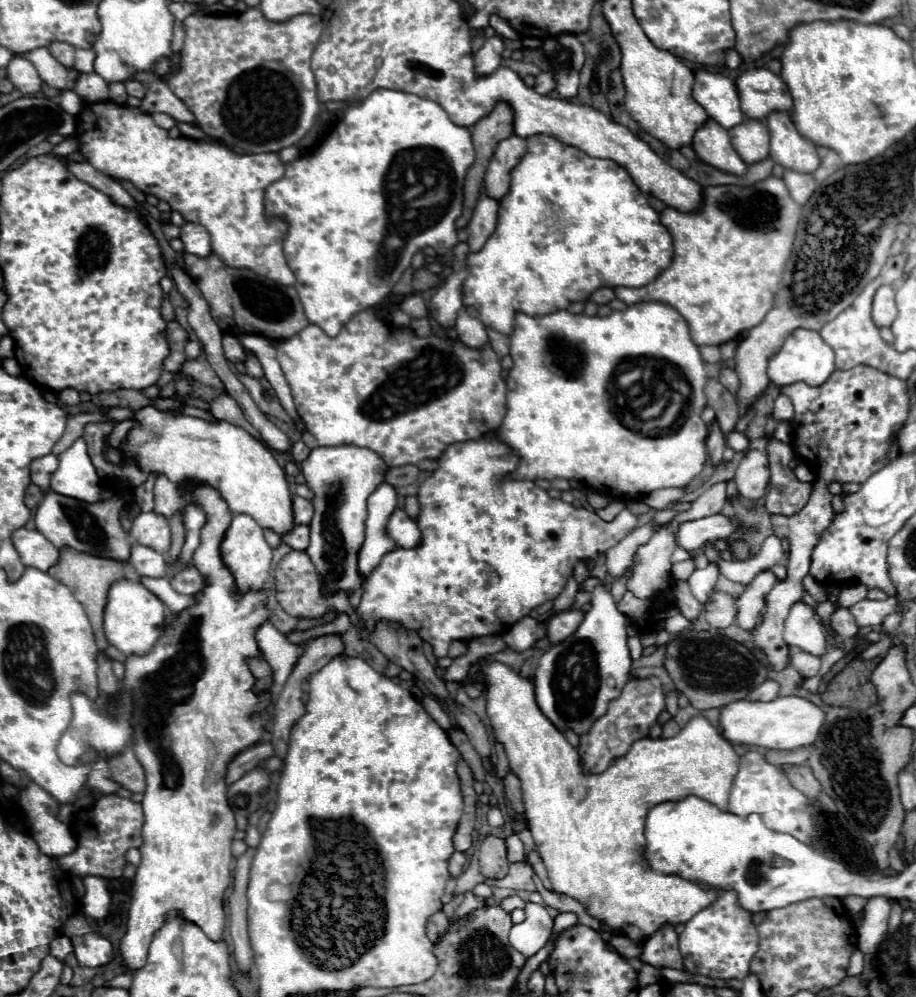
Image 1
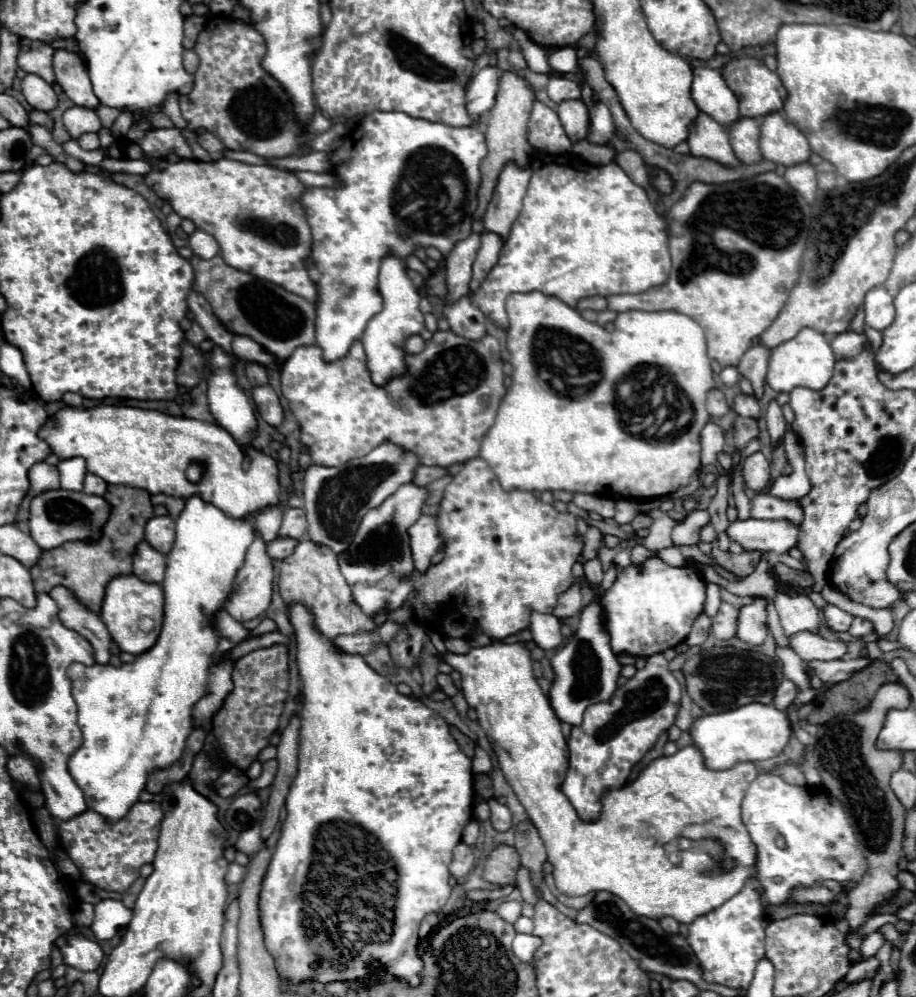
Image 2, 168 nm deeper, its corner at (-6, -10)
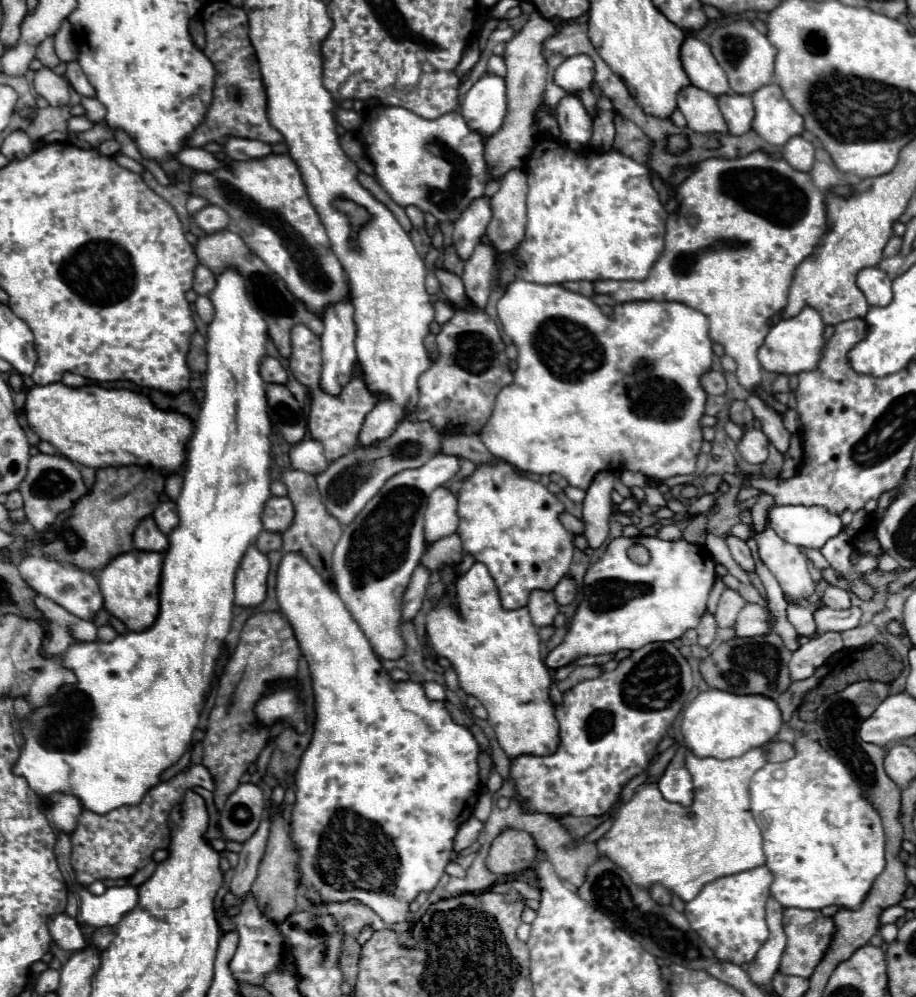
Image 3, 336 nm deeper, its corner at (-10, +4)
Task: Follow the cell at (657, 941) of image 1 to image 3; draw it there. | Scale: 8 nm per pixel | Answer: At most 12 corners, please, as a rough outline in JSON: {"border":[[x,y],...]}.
{"border":[[662,884],[650,886],[658,904],[670,904],[670,892]]}

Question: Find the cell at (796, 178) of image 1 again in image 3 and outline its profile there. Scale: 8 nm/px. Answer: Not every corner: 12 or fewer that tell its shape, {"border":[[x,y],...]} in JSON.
{"border":[[802,136],[784,144],[782,158],[802,172],[814,164],[814,146]]}

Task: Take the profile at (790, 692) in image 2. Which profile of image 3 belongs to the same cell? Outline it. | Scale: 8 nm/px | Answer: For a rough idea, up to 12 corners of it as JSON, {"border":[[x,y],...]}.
{"border":[[826,632],[800,646],[790,660],[792,680],[814,674],[840,652],[840,632]]}

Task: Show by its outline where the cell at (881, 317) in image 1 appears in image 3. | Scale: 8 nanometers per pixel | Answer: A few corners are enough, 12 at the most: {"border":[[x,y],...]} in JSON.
{"border":[[878,266],[862,268],[858,288],[870,306],[892,300],[892,280]]}

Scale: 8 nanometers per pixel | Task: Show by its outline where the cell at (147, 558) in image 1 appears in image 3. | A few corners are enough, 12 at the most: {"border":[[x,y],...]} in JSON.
{"border":[[152,516],[134,530],[138,550],[166,552],[168,536]]}

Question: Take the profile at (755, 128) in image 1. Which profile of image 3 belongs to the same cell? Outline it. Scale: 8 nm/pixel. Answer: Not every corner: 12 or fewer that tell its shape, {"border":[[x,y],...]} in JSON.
{"border":[[728,92],[716,98],[730,134],[752,126],[750,96]]}

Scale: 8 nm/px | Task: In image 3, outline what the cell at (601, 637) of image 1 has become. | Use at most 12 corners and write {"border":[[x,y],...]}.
{"border":[[598,472],[582,502],[584,536],[590,548],[608,536],[614,512],[614,476]]}

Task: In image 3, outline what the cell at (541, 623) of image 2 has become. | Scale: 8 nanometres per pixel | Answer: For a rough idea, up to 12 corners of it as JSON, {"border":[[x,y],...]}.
{"border":[[534,590],[528,600],[532,622],[552,624],[558,604],[550,590]]}

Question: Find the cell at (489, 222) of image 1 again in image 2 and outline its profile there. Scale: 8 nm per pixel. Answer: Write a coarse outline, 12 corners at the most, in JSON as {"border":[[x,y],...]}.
{"border":[[482,232],[472,266],[470,290],[476,290],[498,262],[502,238]]}

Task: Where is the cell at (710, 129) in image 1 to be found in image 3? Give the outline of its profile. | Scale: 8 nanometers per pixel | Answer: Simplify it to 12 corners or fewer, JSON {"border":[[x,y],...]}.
{"border":[[686,86],[678,110],[694,132],[726,132],[716,96]]}

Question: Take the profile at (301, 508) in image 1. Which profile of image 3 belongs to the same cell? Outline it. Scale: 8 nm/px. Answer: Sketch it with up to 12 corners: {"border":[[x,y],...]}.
{"border":[[272,496],[264,504],[262,526],[284,532],[294,520],[288,498]]}

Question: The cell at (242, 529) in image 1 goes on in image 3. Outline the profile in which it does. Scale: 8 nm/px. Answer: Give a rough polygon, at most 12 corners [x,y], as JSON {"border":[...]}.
{"border":[[252,544],[236,572],[234,604],[254,608],[266,596],[270,562]]}

